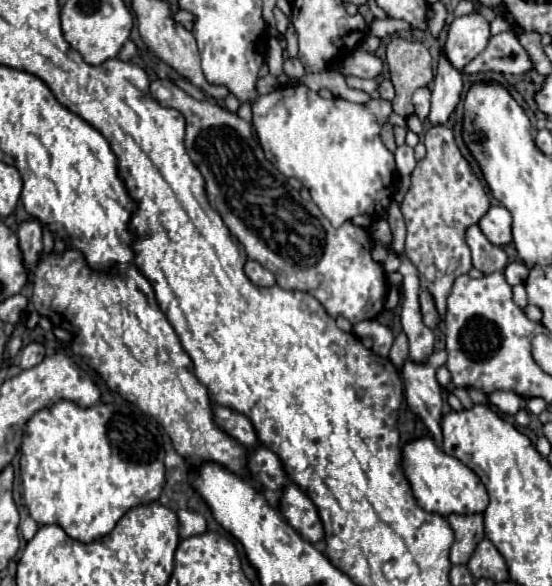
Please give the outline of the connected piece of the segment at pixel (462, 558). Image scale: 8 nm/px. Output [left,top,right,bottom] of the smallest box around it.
[448,514,484,564]

